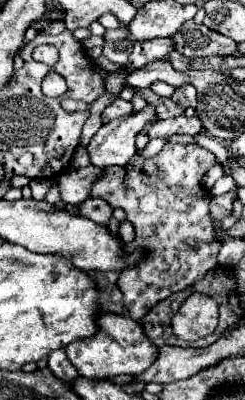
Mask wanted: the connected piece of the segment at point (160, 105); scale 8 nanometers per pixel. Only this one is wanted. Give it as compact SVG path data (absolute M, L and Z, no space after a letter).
M135 90L135 92L143 94L149 104L155 104L161 118L175 118L175 116L181 116L181 114L185 112L185 110L183 110L181 106L177 106L171 98L159 98L157 94L153 94L153 90Z

